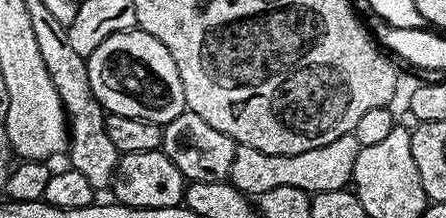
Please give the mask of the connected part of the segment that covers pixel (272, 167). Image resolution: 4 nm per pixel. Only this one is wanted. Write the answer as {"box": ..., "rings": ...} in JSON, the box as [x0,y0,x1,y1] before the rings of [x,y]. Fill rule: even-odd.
{"box":[228,134,358,198],"rings":[[[352,134],[336,138],[336,142],[328,142],[328,146],[316,146],[316,150],[304,150],[304,154],[287,156],[264,154],[252,146],[240,144],[235,147],[228,180],[236,186],[236,190],[251,198],[256,198],[276,186],[296,186],[311,194],[324,190],[340,190],[354,179],[358,149],[358,143]]]}

